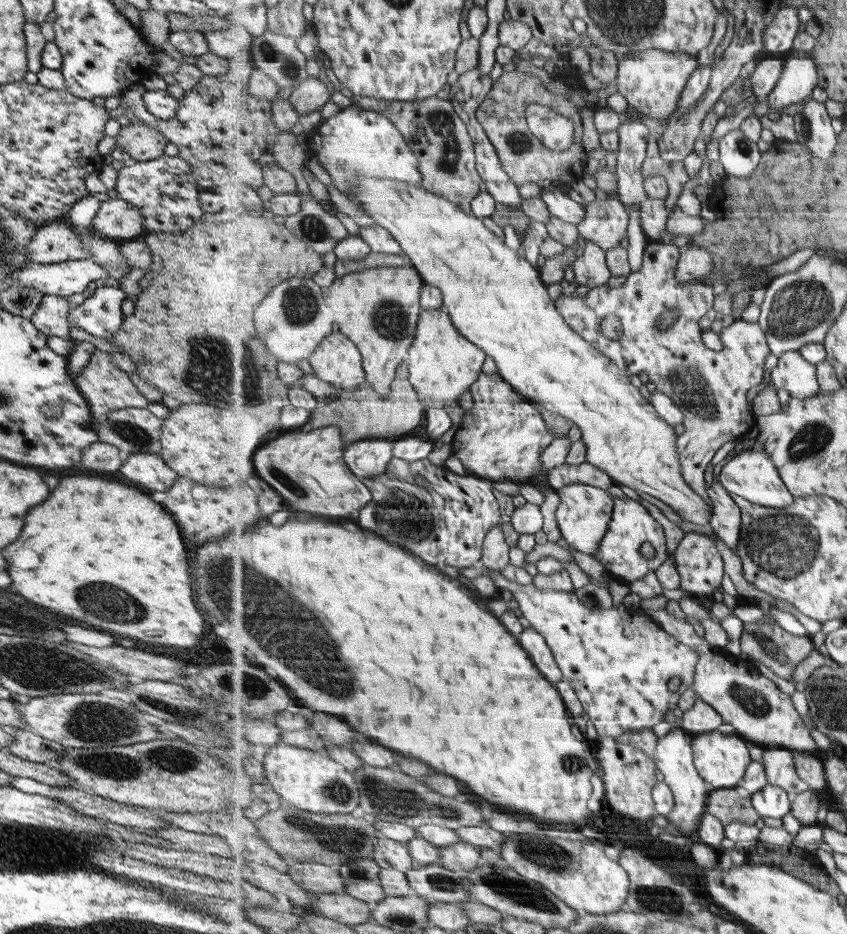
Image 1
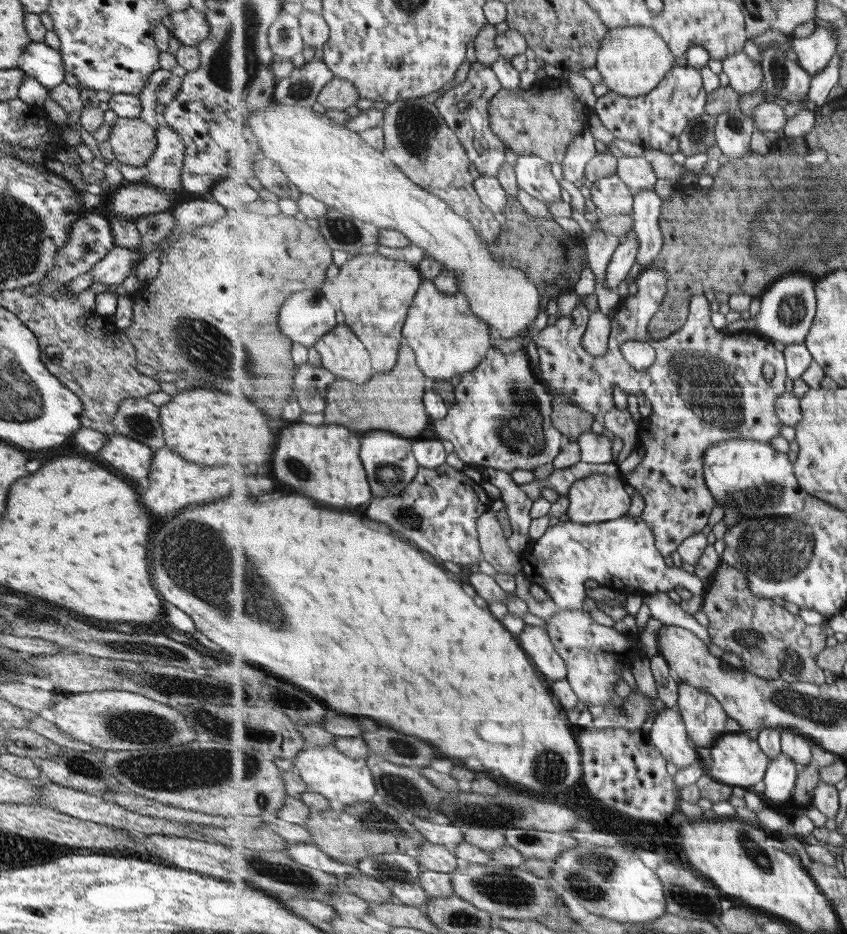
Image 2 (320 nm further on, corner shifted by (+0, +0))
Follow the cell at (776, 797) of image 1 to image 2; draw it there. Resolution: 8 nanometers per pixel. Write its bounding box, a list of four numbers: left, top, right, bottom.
[759,752,800,807]

